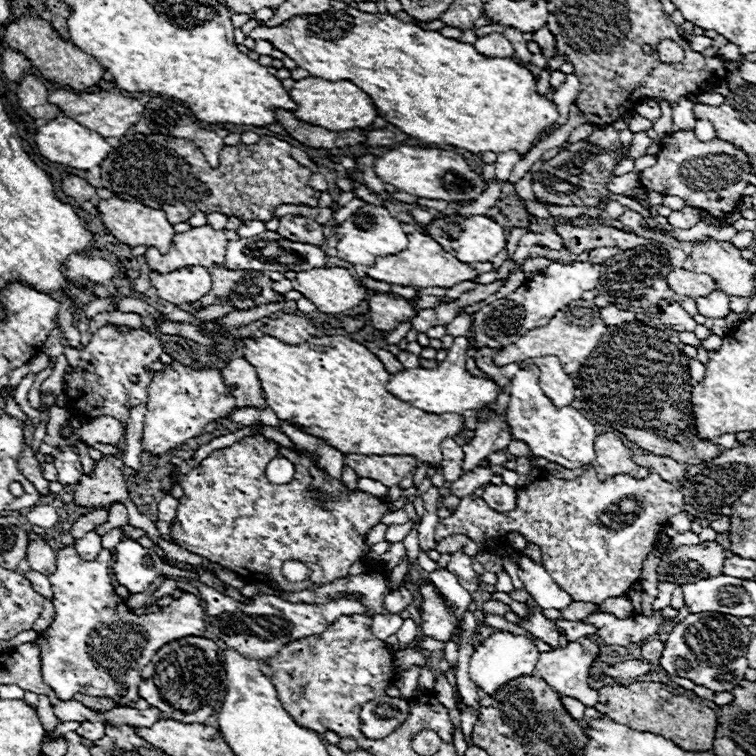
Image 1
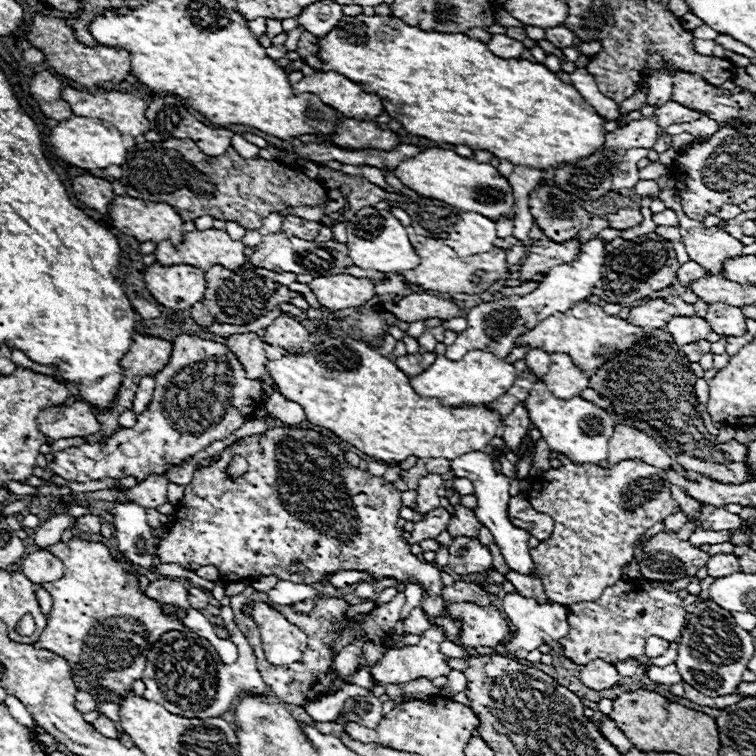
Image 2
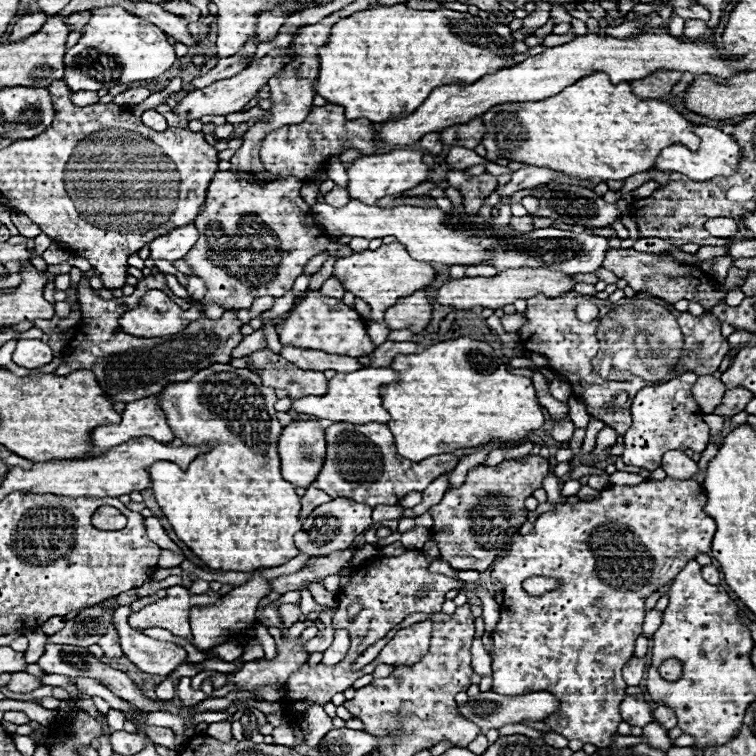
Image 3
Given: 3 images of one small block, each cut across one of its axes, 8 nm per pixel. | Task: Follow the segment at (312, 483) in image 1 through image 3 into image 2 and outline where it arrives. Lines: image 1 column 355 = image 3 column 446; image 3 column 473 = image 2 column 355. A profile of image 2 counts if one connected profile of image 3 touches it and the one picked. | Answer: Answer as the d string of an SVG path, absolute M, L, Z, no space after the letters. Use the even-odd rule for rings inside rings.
M290 426L272 428L260 436L246 436L234 442L218 458L194 472L192 482L184 486L184 498L176 506L170 532L160 538L156 556L162 564L180 564L186 570L212 564L218 568L220 580L226 582L276 576L278 580L294 584L318 584L328 580L334 572L360 570L372 572L374 576L394 578L406 586L418 584L426 590L426 598L420 604L426 618L442 626L450 642L460 644L462 622L446 618L444 614L444 608L450 602L442 598L446 586L440 578L440 570L434 564L420 562L410 552L406 540L400 538L404 530L396 526L396 520L402 506L402 496L392 484L384 484L382 478L348 466L344 452L328 436ZM234 456L242 456L248 462L248 470L240 478L228 476L228 466ZM292 560L300 560L308 572L290 574L288 564Z

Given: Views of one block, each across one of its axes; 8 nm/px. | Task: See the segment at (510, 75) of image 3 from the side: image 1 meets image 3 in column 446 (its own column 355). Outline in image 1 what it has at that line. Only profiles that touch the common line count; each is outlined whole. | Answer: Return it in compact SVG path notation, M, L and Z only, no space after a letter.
M310 76L310 78L304 78L304 80L296 80L294 88L290 90L290 96L298 104L298 108L294 110L296 118L302 118L304 122L310 122L314 126L322 126L322 128L328 128L328 130L368 128L374 122L374 118L378 116L370 96L348 80L330 82L330 80Z

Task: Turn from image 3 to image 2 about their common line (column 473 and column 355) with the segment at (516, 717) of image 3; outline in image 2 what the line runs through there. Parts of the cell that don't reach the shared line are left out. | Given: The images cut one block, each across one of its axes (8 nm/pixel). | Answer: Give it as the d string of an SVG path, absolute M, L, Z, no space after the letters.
M376 696L348 698L342 706L342 714L346 714L348 720L358 722L360 726L366 726L366 728L376 728L384 718L382 702Z

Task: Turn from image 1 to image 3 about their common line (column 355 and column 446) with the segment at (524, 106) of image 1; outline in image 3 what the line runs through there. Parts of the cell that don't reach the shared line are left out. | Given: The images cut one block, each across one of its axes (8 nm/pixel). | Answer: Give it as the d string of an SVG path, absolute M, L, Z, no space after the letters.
M394 4L394 6L376 6L370 10L362 10L356 12L348 18L342 18L338 24L332 26L332 34L328 38L328 42L324 46L318 48L318 62L320 62L320 70L318 70L318 78L316 78L316 94L320 94L322 98L326 98L332 104L344 106L346 110L346 120L358 120L358 118L368 118L370 122L386 122L388 118L402 118L406 114L410 114L412 110L416 110L416 106L420 106L420 102L424 102L424 98L428 98L428 94L436 88L436 86L444 86L448 82L476 82L476 78L482 78L484 74L492 74L498 68L504 66L512 66L514 62L510 60L512 54L516 54L510 44L514 42L512 38L512 30L504 24L496 24L490 20L482 20L478 16L472 16L468 12L456 12L456 10L448 10L448 8L440 8L440 10L412 10L404 4Z

